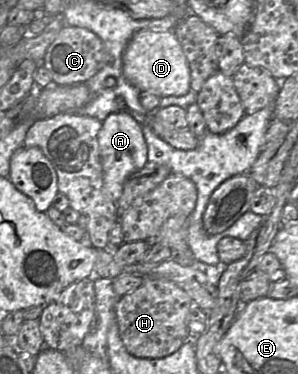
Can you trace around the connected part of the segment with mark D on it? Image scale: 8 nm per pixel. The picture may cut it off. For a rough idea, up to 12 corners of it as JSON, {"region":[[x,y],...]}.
{"region":[[173,30],[136,32],[122,72],[141,92],[183,96],[189,65]]}

